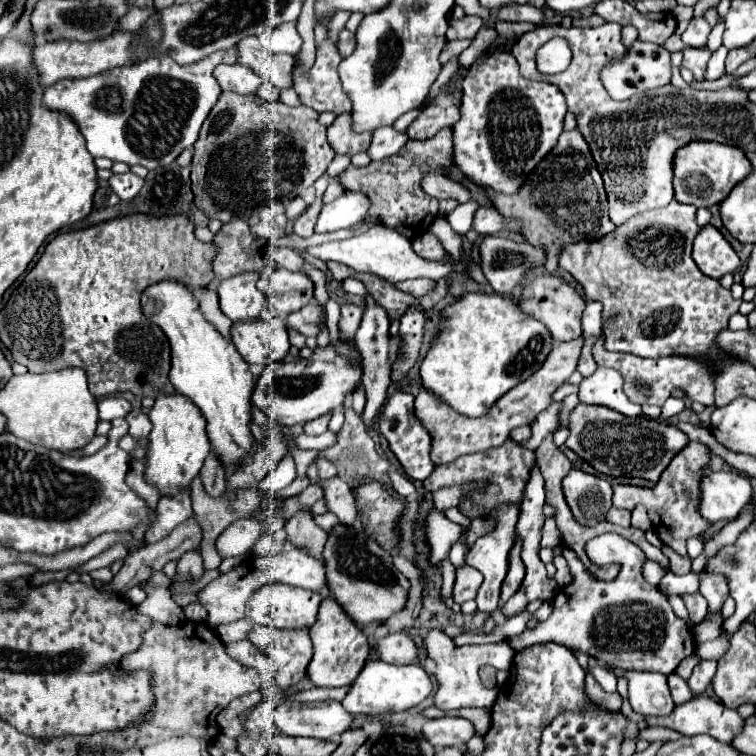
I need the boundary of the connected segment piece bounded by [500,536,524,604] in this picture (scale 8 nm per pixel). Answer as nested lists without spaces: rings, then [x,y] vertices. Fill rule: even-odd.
[[[514,540],[514,546],[510,550],[510,560],[508,560],[508,574],[504,578],[504,584],[502,584],[502,594],[500,594],[500,604],[506,604],[506,600],[520,588],[522,584],[522,578],[524,578],[524,564],[522,564],[522,540]]]

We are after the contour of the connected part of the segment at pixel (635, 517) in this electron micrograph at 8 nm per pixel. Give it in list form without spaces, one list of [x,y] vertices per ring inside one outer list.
[[[637,505],[631,511],[631,524],[643,531],[652,529],[652,523],[648,517],[647,510],[643,505]]]

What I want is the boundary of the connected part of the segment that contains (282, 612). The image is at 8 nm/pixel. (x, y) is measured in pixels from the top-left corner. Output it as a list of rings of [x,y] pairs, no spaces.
[[[266,584],[248,600],[250,618],[274,628],[302,628],[316,622],[320,592],[286,584]]]

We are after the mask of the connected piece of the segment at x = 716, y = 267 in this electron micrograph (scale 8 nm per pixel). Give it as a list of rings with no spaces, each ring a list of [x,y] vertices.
[[[712,224],[700,228],[694,240],[692,258],[698,268],[710,278],[720,278],[722,274],[734,272],[740,266],[738,254]]]

